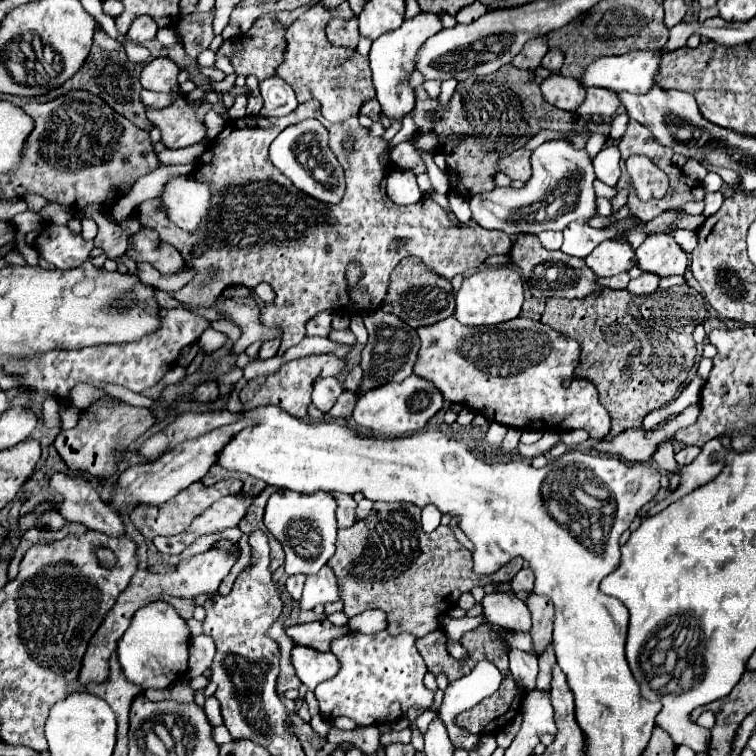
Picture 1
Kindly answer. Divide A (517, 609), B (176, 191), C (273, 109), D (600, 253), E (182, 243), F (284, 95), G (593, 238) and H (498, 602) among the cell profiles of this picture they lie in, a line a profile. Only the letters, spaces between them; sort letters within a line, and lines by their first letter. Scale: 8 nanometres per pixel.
A H
B
C F
D
E
G

